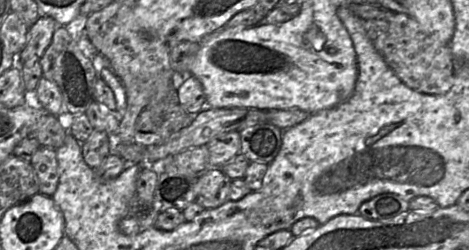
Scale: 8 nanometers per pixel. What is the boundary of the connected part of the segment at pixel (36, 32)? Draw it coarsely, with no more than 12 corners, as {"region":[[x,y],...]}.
{"region":[[44,16],[29,27],[20,52],[24,65],[40,60],[57,26]]}

